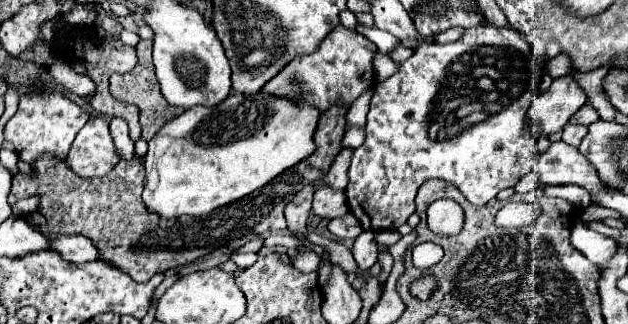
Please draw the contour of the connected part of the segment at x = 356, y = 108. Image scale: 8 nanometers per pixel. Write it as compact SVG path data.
M372 90L368 92L368 94L364 94L362 98L358 98L356 102L352 102L350 104L350 110L348 110L348 128L346 128L346 132L350 130L350 128L364 128L366 126L366 114L368 114L368 104L370 104L370 96L372 96Z

